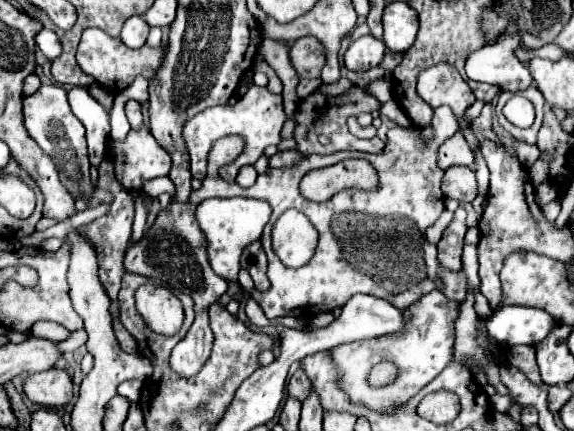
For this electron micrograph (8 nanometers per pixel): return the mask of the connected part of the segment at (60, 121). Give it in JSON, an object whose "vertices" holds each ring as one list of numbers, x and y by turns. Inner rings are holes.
{"vertices":[[41,87,33,95,23,97,23,125,29,133,29,137,43,149,45,155,49,155,59,171,59,179,65,185,65,189,75,195,83,191,85,195,75,199,77,211,83,211,89,207,89,199,93,197,95,187,91,185,91,165,87,159,87,143,83,135,83,125,75,115,71,113,67,91,63,87]]}

